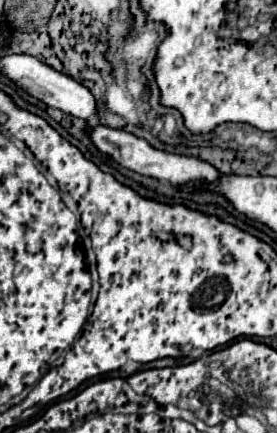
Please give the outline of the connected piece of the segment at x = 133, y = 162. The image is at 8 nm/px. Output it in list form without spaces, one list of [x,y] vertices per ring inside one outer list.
[[[88,125],[88,137],[92,141],[92,145],[112,157],[118,165],[134,171],[134,173],[140,173],[140,175],[146,175],[146,177],[154,177],[158,181],[170,181],[174,185],[182,185],[182,183],[188,183],[188,181],[214,181],[220,173],[208,165],[206,161],[200,161],[200,159],[194,159],[194,157],[184,157],[184,155],[174,155],[174,153],[166,153],[166,151],[158,151],[158,149],[152,149],[144,139],[132,135],[132,133],[126,133],[126,131],[120,131],[120,129],[110,129],[110,127],[104,127],[104,125]]]

